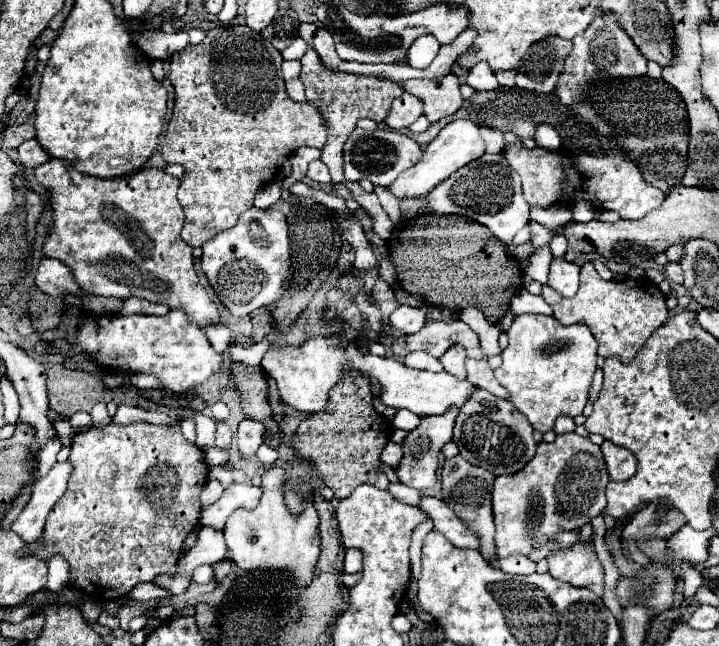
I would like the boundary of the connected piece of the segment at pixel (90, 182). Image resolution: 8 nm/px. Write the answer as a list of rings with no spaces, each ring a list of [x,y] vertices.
[[[51,159],[35,169],[37,183],[49,197],[53,223],[43,239],[43,255],[65,263],[77,281],[77,285],[89,295],[103,297],[141,297],[151,303],[163,303],[169,309],[183,309],[187,319],[201,329],[221,323],[217,305],[209,299],[203,285],[199,285],[194,268],[193,248],[181,239],[183,209],[177,201],[179,179],[163,173],[163,169],[145,167],[133,175],[115,179],[95,179],[79,173],[65,159]]]

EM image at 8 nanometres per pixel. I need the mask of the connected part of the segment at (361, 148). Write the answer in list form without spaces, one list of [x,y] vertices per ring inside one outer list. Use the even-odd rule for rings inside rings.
[[[355,129],[343,149],[343,161],[345,161],[345,179],[347,181],[361,181],[361,179],[369,179],[373,185],[381,185],[381,187],[389,187],[397,175],[405,169],[409,169],[411,165],[415,165],[419,161],[423,153],[423,147],[417,145],[413,139],[397,133],[397,131],[383,131],[383,129],[375,129],[375,131],[365,131],[365,129]]]

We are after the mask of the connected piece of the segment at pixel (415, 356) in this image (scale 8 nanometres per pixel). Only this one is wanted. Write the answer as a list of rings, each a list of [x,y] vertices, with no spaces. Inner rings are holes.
[[[409,353],[403,361],[407,367],[413,367],[413,369],[425,369],[425,371],[441,371],[443,367],[439,365],[439,361],[427,353]]]

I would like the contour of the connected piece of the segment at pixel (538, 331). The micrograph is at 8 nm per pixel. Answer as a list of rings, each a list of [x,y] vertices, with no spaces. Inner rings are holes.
[[[521,315],[513,321],[507,335],[509,335],[509,345],[501,353],[503,363],[501,367],[495,369],[495,377],[509,391],[511,403],[529,419],[533,429],[545,433],[553,429],[555,419],[559,415],[569,415],[569,417],[581,415],[589,397],[593,373],[597,369],[599,343],[593,337],[591,329],[585,323],[575,323],[565,327],[559,321],[555,321],[555,317],[547,317],[547,315]]]

